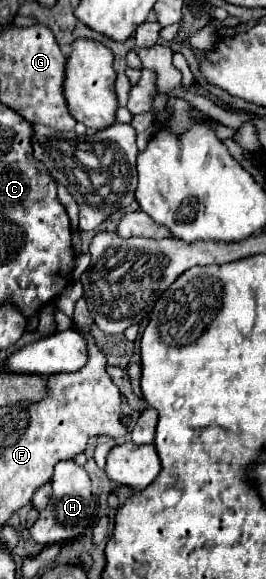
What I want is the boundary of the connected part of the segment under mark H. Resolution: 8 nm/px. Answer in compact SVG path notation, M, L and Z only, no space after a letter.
M61 460L55 466L53 476L53 496L47 508L39 514L37 522L31 526L31 538L43 546L53 544L65 544L73 538L79 538L85 534L85 530L91 526L97 512L97 502L91 494L91 480L83 466L79 466L75 460Z

